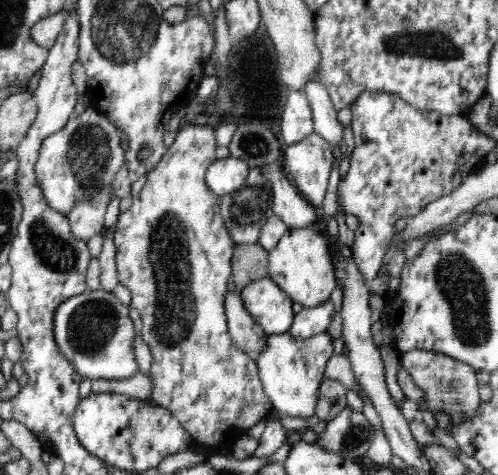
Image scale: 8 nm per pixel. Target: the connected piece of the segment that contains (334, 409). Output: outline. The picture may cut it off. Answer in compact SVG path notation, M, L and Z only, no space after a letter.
M324 376L319 388L315 412L320 420L332 420L343 408L348 407L346 393L349 390L337 380Z

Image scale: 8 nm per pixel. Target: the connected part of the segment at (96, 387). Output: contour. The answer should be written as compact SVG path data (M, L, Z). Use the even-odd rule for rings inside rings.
M142 371L126 380L91 380L92 393L118 393L130 398L148 399L152 392L152 379Z

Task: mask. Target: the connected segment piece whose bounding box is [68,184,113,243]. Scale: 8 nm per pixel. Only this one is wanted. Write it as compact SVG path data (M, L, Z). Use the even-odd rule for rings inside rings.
M108 184L94 199L74 206L68 216L74 238L88 243L93 236L102 232L107 207L112 199L112 184Z

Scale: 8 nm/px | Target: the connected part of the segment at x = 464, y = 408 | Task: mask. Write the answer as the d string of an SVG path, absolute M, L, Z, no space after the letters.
M416 349L400 354L400 363L416 386L426 393L425 402L430 412L446 411L450 415L451 429L475 413L481 400L474 367L439 352Z

